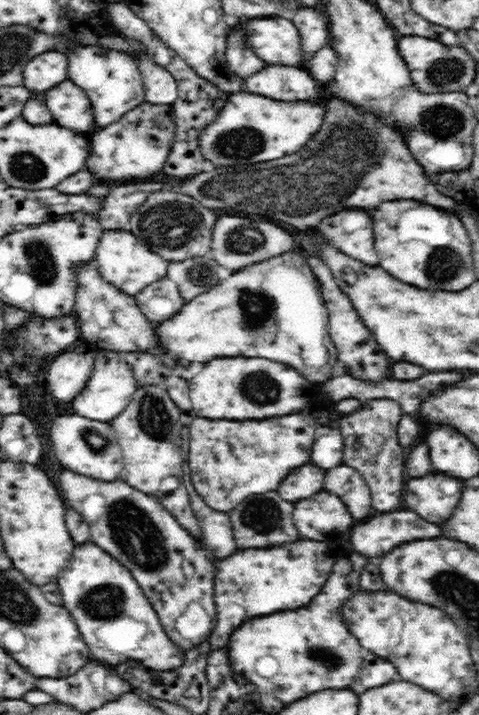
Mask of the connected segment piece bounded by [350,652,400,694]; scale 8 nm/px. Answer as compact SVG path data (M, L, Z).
M368 652L363 655L364 662L362 670L360 670L360 676L356 676L356 680L352 682L350 690L356 692L356 694L364 694L372 688L378 688L378 686L384 686L392 680L400 680L400 674L396 670L396 666L386 660L386 658L380 658L376 654L370 654Z

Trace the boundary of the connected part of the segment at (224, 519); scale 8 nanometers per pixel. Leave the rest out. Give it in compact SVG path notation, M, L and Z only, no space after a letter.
M192 490L192 509L200 519L206 543L210 547L210 551L220 558L224 558L234 554L237 546L235 544L234 530L232 530L231 518L222 511L212 510L206 506L206 502L198 496L196 490Z

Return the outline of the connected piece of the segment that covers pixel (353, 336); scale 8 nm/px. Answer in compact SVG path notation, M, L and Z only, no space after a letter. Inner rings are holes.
M320 257L310 258L310 266L320 276L324 300L326 300L328 310L330 310L328 332L336 347L335 360L342 360L344 364L348 364L354 378L362 380L376 378L376 380L380 380L382 376L388 374L388 358L380 350L380 346L376 344L372 331L366 328L366 324L360 318L360 311L356 309L354 301L348 296L348 291L344 291L344 288L340 287L339 281L334 280L334 271L332 271L330 265L324 259Z

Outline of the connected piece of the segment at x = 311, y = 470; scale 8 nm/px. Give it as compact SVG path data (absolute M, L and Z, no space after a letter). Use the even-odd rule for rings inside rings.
M304 464L304 466L296 468L296 472L292 472L292 476L288 476L288 480L284 480L280 484L278 492L282 494L284 500L290 500L290 502L310 498L324 490L325 474L326 470L318 468L316 464Z

